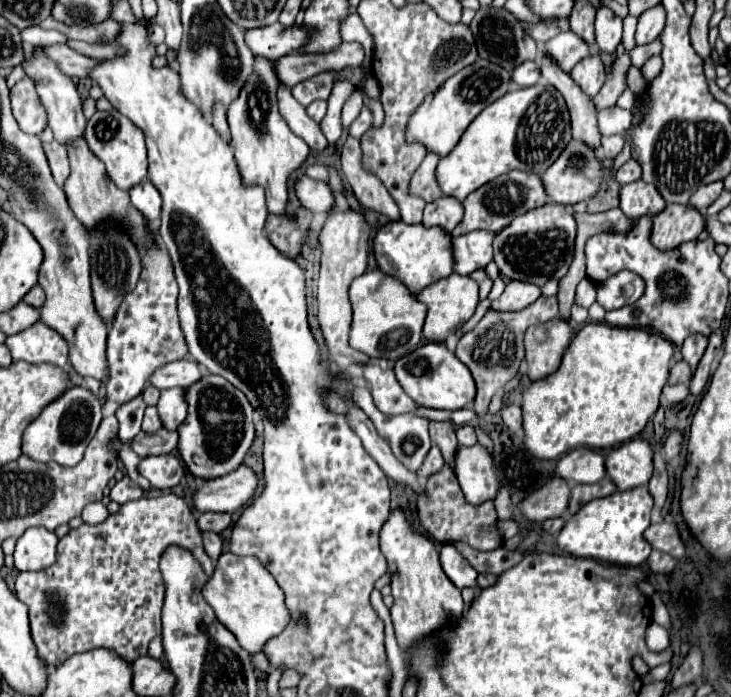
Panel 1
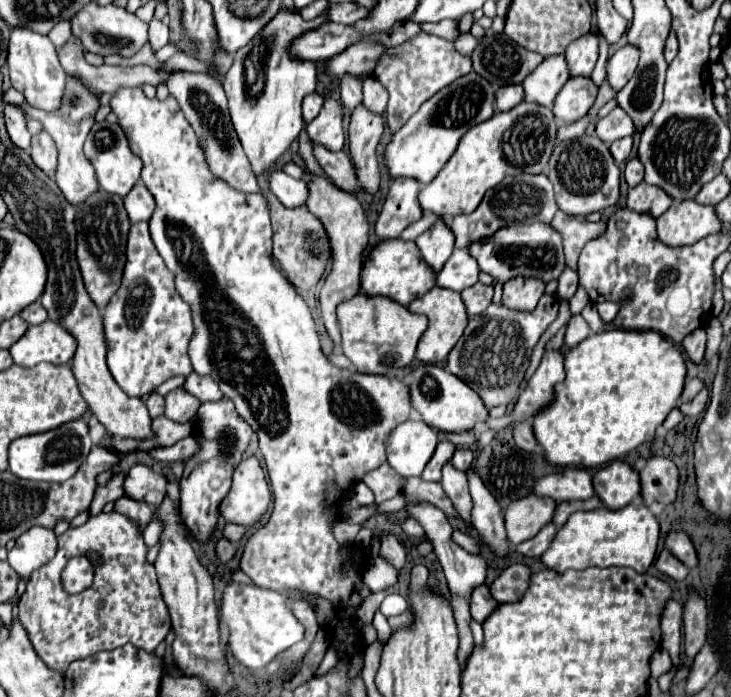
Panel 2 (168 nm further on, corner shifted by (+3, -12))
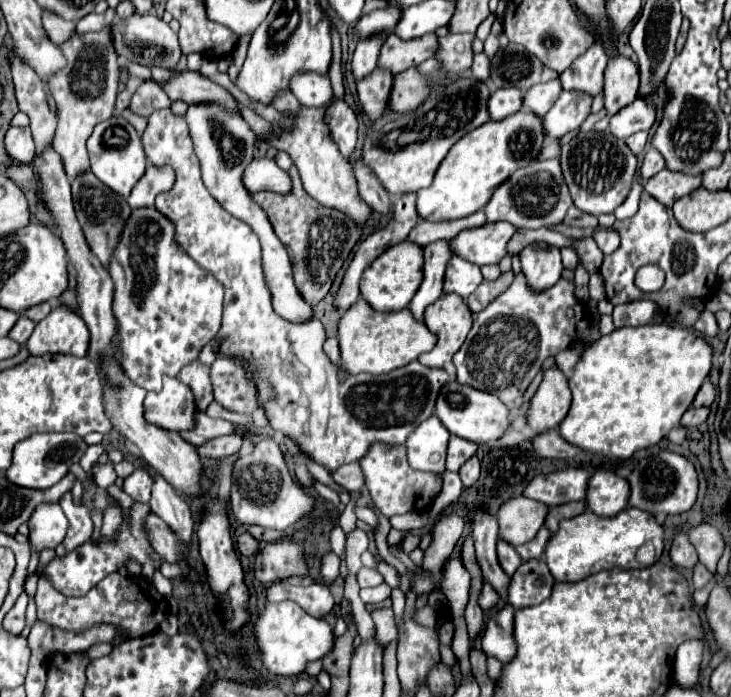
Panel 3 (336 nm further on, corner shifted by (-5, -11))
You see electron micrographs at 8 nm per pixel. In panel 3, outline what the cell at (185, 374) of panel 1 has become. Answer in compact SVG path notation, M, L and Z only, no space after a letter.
M229 357L215 359L215 363L211 365L211 383L215 401L225 409L251 415L259 407L255 385L245 373L241 361Z

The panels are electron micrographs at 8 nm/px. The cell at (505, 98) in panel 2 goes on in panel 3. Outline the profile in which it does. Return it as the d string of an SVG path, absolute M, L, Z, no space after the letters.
M515 87L497 89L489 99L489 113L491 119L495 121L517 113L521 107L523 107L523 91L515 91Z

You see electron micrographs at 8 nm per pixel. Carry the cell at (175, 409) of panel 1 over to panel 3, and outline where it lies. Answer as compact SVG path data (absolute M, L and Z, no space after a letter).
M193 361L187 367L183 367L183 371L177 375L177 379L181 383L185 383L187 387L191 387L191 391L195 395L197 411L203 413L209 407L209 403L213 401L213 389L211 389L211 381L209 381L209 367L201 365L199 361Z

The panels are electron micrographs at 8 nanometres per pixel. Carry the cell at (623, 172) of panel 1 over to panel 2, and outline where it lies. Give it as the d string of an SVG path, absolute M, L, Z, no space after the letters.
M631 158L631 160L627 162L627 166L625 166L625 180L627 180L629 188L633 188L633 186L637 186L639 182L643 182L643 174L645 174L645 170L643 170L641 160L639 160L639 158Z

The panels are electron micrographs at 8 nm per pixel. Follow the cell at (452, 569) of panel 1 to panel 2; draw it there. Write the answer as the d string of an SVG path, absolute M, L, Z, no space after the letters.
M481 584L479 588L475 588L473 592L473 598L471 598L471 614L473 614L473 620L477 620L479 624L483 624L491 614L493 610L499 606L497 600L493 600L489 588L485 584Z

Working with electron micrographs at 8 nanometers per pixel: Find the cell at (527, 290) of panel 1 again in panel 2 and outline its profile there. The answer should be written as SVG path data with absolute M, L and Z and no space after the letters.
M515 276L505 282L503 304L507 304L509 308L515 308L515 310L531 310L531 308L535 308L535 304L543 296L543 292L545 292L543 280Z

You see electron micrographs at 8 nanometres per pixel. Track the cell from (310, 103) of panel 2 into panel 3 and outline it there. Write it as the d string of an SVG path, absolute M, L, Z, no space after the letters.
M303 73L291 79L291 93L305 107L325 107L333 101L333 89L327 75Z

